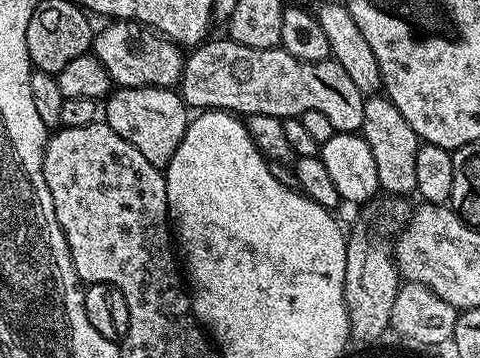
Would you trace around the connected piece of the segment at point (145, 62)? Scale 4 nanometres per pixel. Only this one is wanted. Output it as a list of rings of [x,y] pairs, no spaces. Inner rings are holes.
[[[128,19],[108,21],[105,27],[95,32],[90,48],[91,54],[106,65],[113,84],[121,87],[166,87],[175,88],[184,72],[185,52],[172,40]]]

